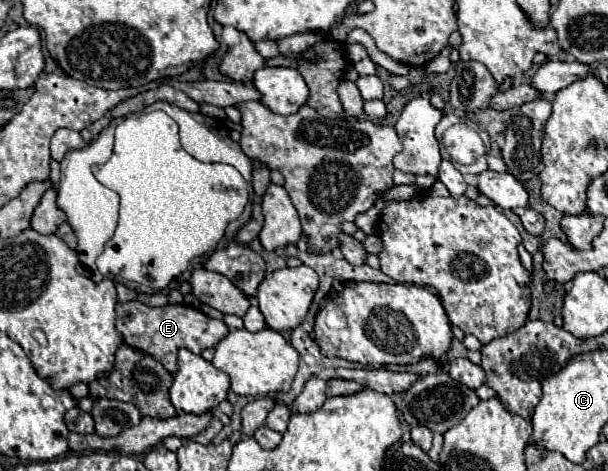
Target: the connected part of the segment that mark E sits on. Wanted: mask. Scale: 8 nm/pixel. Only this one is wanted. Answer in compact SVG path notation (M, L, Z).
M139 301L119 303L117 305L117 331L123 335L125 343L149 353L155 357L163 367L175 375L177 373L177 351L181 347L201 353L203 349L215 347L227 333L227 325L223 321L211 319L197 311L191 305L165 305L165 307L147 307Z

